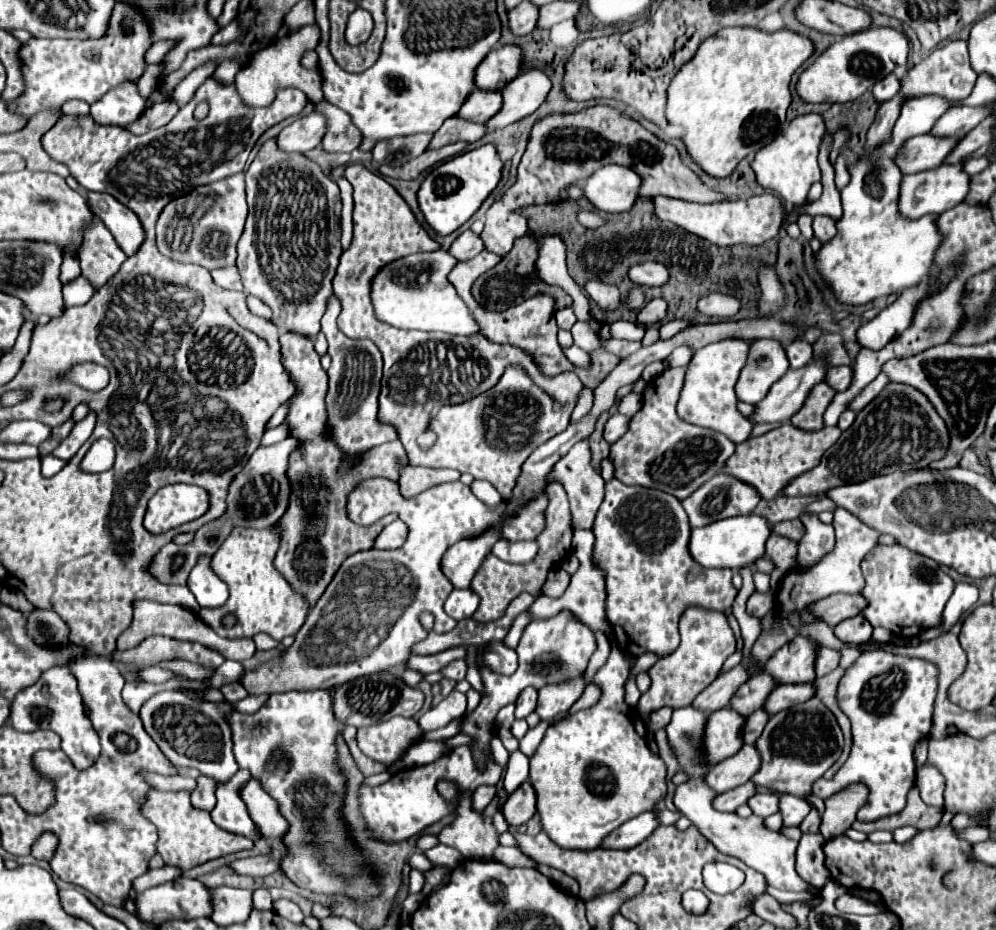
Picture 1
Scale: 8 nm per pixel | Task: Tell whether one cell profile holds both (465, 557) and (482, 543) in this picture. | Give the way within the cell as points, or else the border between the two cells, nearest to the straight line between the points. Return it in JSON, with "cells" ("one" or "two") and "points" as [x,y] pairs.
{"cells":"one","points":[[471,550]]}

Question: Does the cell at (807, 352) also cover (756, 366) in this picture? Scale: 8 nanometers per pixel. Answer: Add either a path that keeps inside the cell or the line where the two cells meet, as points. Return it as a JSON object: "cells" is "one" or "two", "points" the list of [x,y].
{"cells":"two","points":[[785,343],[784,348],[785,353],[787,354],[787,359],[790,363],[790,368]]}

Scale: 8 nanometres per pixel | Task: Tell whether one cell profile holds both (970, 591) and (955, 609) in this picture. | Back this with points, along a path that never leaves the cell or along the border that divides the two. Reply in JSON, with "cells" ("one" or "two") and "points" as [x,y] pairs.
{"cells":"one","points":[[962,602]]}

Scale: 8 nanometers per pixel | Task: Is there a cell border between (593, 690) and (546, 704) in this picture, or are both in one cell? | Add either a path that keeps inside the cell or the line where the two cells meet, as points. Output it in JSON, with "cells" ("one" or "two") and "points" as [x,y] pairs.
{"cells":"two","points":[[569,710],[575,704],[575,701],[577,701],[577,699],[581,697],[583,691],[585,690],[585,687],[587,687],[587,684]]}

